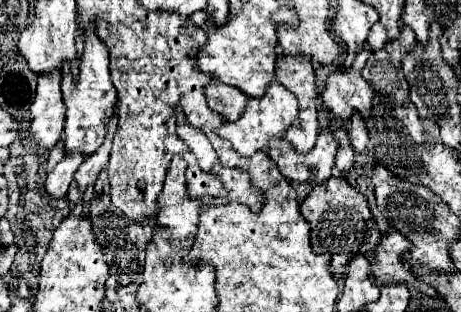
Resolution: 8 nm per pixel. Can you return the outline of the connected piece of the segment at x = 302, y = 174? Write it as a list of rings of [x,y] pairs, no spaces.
[[[321,132],[317,144],[307,154],[297,154],[285,140],[269,146],[269,156],[279,166],[279,172],[293,182],[323,184],[331,178],[333,158],[337,152],[337,140],[331,132]]]

